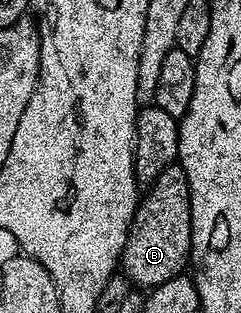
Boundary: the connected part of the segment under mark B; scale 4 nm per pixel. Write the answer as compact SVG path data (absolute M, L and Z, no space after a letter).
M182 167L164 169L147 192L134 210L130 233L120 253L120 272L122 268L138 290L158 288L179 275L187 267L190 254L190 191Z

